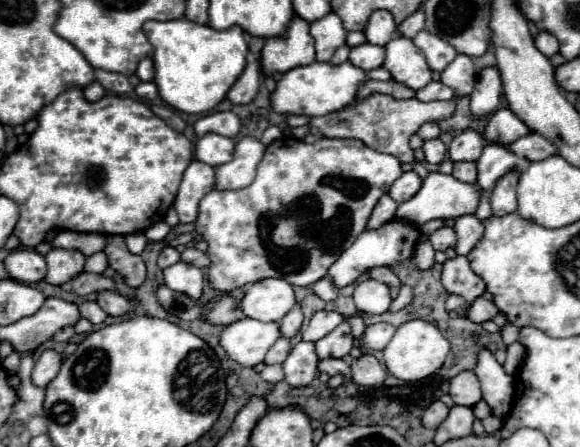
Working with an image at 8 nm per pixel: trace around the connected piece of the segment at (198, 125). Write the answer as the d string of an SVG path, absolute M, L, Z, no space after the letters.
M232 111L226 113L210 113L206 117L200 117L194 123L194 131L198 137L204 137L206 133L218 133L224 137L236 137L240 131L240 121Z

